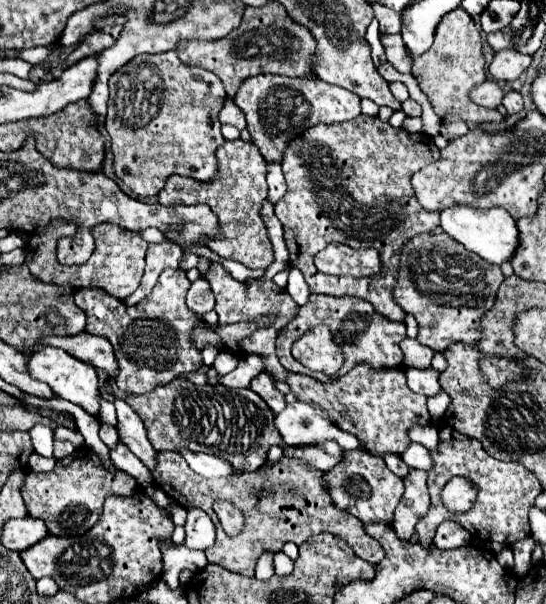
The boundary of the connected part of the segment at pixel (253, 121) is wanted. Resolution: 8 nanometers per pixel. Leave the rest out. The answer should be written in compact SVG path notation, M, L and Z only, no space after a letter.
M256 75L244 79L236 93L238 95L232 101L246 115L252 143L260 149L264 159L276 163L282 161L282 151L286 149L288 141L304 133L304 129L318 123L342 123L360 115L360 97L356 97L356 93L328 85L320 79Z

